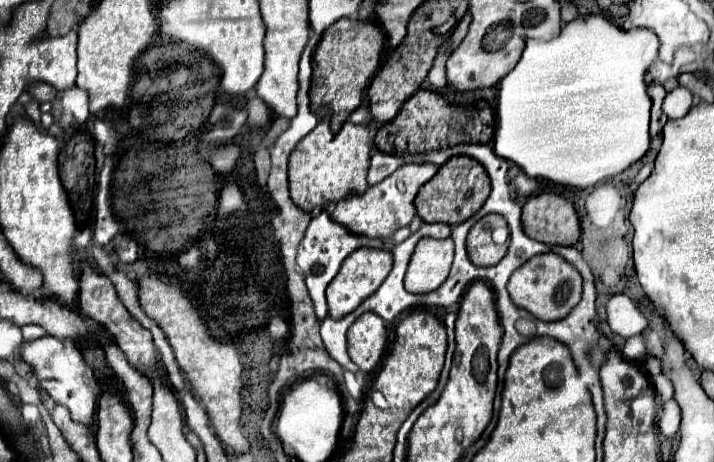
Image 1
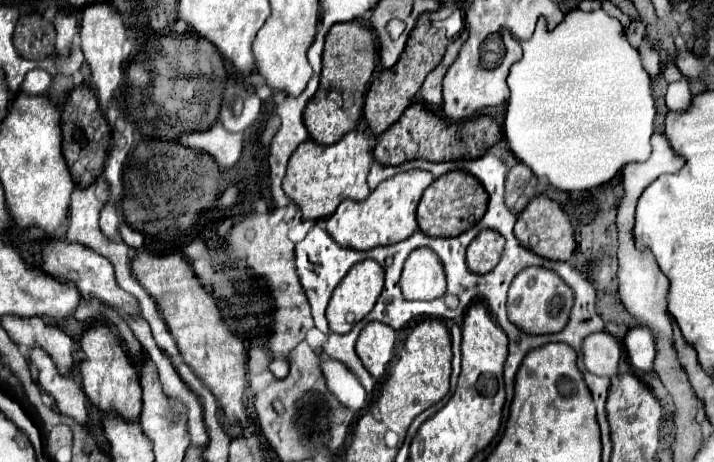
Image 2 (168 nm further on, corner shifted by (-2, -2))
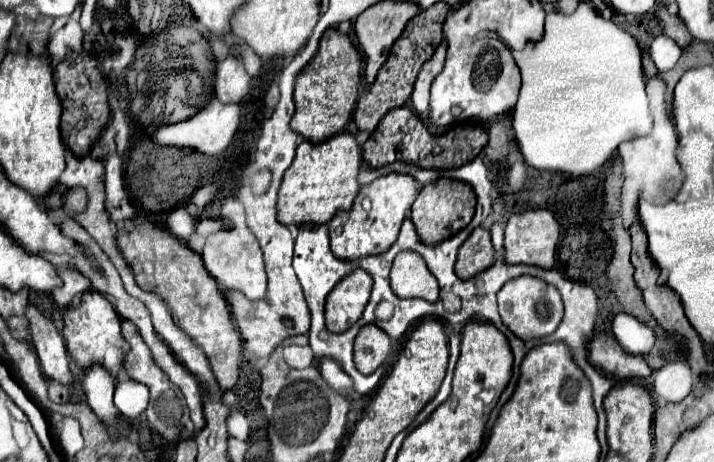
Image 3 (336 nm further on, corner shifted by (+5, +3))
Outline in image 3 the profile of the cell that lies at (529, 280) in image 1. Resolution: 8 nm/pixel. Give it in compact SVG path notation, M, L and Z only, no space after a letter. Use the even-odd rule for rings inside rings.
M521 275L507 281L497 293L497 303L503 323L525 341L551 335L563 319L563 301L555 285L549 285L547 281L541 281L539 277L531 275Z

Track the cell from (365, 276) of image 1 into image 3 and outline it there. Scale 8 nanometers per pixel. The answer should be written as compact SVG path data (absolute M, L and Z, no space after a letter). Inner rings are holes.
M355 269L343 277L333 291L327 295L325 303L325 325L333 333L347 331L359 321L369 297L371 297L373 277L365 269Z

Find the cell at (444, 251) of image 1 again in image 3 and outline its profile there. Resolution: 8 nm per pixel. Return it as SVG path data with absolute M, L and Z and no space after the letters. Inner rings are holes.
M401 251L391 267L391 289L397 297L419 297L425 301L439 299L439 285L425 259L419 253Z

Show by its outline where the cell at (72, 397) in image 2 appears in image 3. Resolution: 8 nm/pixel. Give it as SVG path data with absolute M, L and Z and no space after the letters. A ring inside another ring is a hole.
M29 305L25 317L29 319L31 343L37 353L43 375L61 385L71 385L73 373L69 369L69 351L61 333L55 329L53 321L47 319L33 305Z

